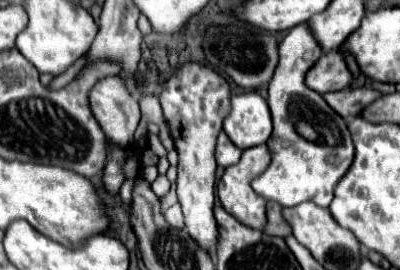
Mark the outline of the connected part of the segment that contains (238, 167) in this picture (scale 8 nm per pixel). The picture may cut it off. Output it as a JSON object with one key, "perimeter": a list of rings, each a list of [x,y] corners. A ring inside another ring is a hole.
{"perimeter":[[[260,144],[256,148],[248,148],[242,152],[242,158],[238,164],[226,168],[226,172],[218,184],[218,198],[224,206],[224,210],[230,212],[240,224],[254,228],[254,230],[264,230],[264,226],[266,226],[266,200],[252,190],[250,182],[256,176],[260,176],[268,168],[268,164],[270,164],[270,150],[266,144]]]}

